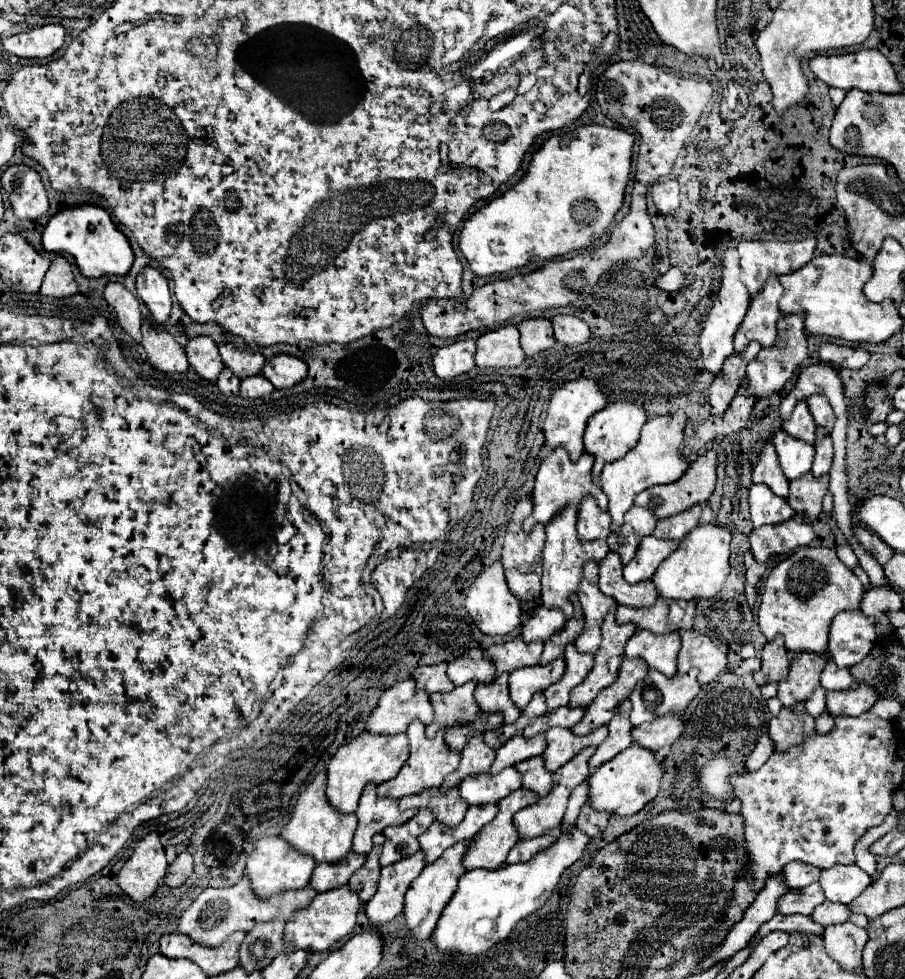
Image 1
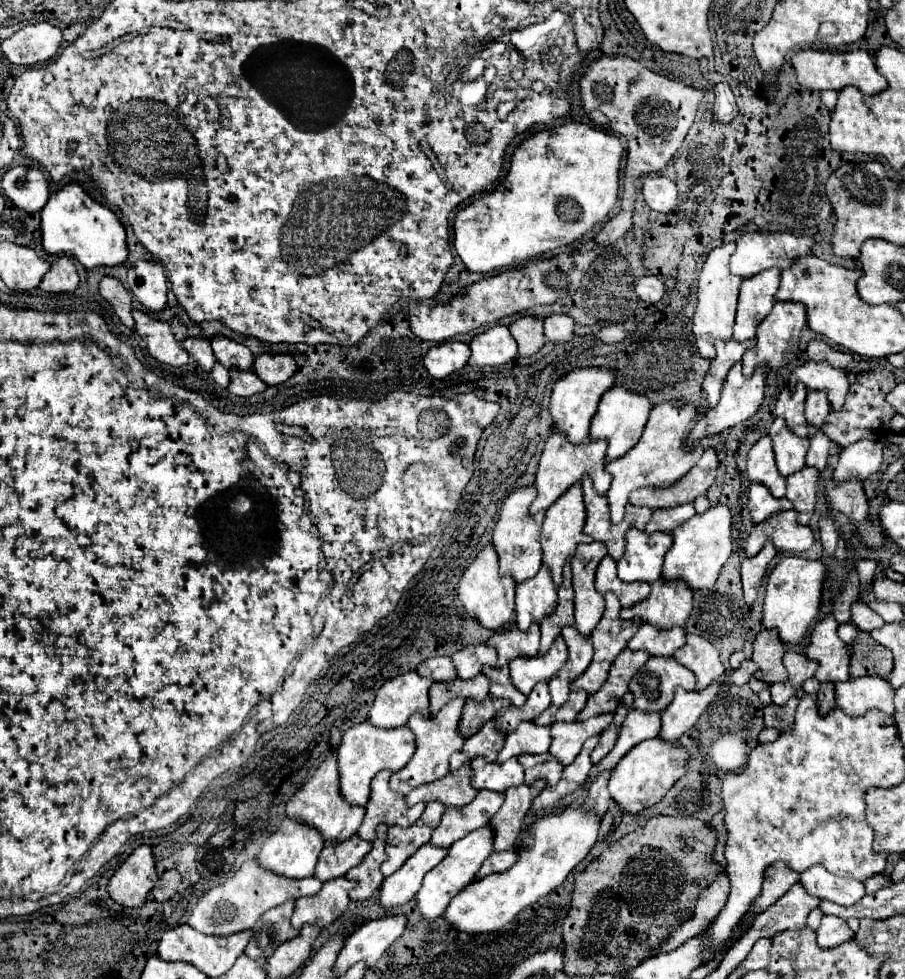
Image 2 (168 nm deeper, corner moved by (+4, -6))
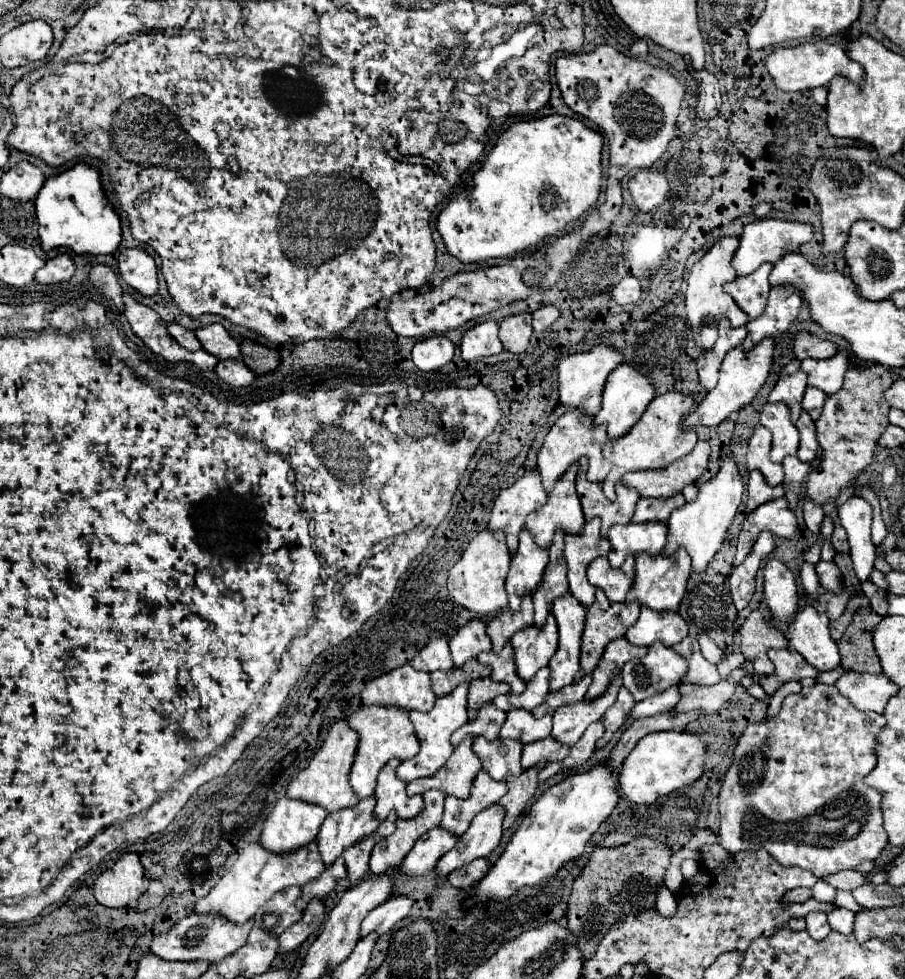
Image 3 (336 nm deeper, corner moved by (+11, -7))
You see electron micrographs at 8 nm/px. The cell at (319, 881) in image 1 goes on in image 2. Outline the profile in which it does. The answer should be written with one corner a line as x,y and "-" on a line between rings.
354,834
354,838
348,838
348,842
340,842
340,846
324,846
314,876
322,882
344,876
350,868
358,866
370,850
372,842
362,840
358,834

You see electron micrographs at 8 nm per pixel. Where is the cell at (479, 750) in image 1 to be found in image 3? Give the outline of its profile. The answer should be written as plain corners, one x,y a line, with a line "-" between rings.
489,703
489,705
481,707
481,711
473,723
465,723
457,733
453,733
451,745
457,747
465,737
479,737
479,735
483,735
487,741
495,741
495,739
499,739
505,719
507,719
507,715

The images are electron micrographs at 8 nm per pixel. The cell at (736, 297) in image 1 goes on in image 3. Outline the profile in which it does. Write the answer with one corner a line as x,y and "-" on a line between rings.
723,237
721,241
717,241
705,255
703,259
699,259
691,273
689,273
689,281
687,281
687,293
685,293
685,309
687,309
687,321
691,325
693,331
693,339
695,343
707,351
709,347
713,347
715,339
717,339
717,319
729,319
731,327
739,327
745,325
749,319
745,319
745,313
739,311
737,303
733,303
733,297
725,293
723,285
727,281
731,281
737,273
731,267
731,257
733,251
739,247
739,237

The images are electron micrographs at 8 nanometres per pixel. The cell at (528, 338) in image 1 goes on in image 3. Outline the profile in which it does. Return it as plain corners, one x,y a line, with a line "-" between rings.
529,313
511,315
501,321
499,339
501,339
503,347
511,353
525,353
525,349
529,347
531,335
533,335
533,327
531,327

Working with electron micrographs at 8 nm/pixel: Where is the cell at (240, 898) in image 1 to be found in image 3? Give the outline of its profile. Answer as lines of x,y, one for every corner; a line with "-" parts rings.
313,841
313,847
305,847
305,851
297,851
297,855
289,855
289,859
277,859
275,855
269,855
259,843
249,843
235,865
219,879
219,883
195,903
197,915
219,915
231,923
245,923
249,921
255,911
267,903
275,893
293,887
293,885
307,885
309,881
315,881
325,867
321,867
321,859
317,859
317,843

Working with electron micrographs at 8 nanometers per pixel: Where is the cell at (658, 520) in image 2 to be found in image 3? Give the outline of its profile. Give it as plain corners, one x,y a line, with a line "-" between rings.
675,495
673,499
641,499
637,503
637,509
631,521
633,523
649,523
649,521
665,523
669,515
683,505
685,505
683,495

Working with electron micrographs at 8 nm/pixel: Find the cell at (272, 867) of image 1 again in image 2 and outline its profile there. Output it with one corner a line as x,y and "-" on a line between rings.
284,818
280,828
266,838
266,842
262,844
262,850
258,854
258,862
270,870
276,872
280,876
286,878
306,878
314,874
314,866
318,860
320,850
324,848
324,840
320,838
318,830
312,830
310,826
300,826
300,822
292,822
292,818

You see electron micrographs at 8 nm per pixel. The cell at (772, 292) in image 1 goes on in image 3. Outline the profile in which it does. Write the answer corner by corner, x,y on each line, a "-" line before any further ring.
765,263
757,271
745,277
735,277
725,285
725,291
735,299
739,309
747,313
749,319
757,319
767,305
767,295
769,295
769,273
773,265

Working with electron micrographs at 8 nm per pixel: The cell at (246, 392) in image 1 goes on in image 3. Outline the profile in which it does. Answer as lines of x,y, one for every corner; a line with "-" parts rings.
227,359
227,361
219,361
217,367
215,367
217,375
231,387
239,389
239,387
247,387
255,381
255,375
253,371
249,371
245,367
245,363
241,359

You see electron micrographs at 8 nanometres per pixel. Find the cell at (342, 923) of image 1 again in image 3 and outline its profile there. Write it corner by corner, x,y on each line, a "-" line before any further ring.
323,873
321,879
317,879
317,883
307,883
307,885
301,889
301,897
299,897
297,903
295,903
297,909
303,911
313,897
325,899
325,897
335,889
335,885
337,885
337,879
335,879
333,875
329,875
329,873

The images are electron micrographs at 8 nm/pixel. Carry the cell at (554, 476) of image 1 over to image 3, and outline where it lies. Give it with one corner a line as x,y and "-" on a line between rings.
567,411
565,415
561,415
555,421
555,425
549,429
549,433
547,433
545,441
543,441
543,447
541,447
539,455
537,455
537,471
541,475
545,491
551,493
555,483
581,457
589,457
589,479
601,483
609,475
609,471
611,471
611,465
605,463
605,459
601,455
605,441
607,441
607,427
605,425
593,425
591,419
581,415
581,411

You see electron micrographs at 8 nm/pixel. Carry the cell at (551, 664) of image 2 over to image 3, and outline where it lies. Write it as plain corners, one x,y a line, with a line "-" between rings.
549,615
543,629
531,627
529,631
519,631
511,639
511,647
515,653
517,675
523,681
529,681
539,669
547,667
549,659
557,651
557,623
555,617

